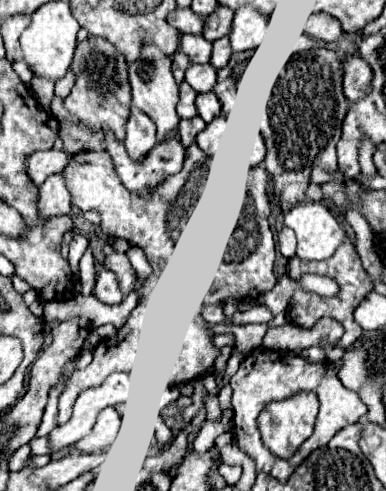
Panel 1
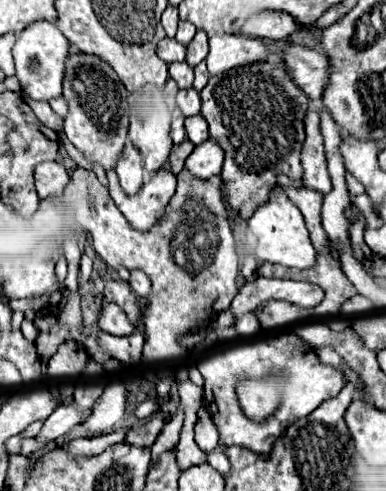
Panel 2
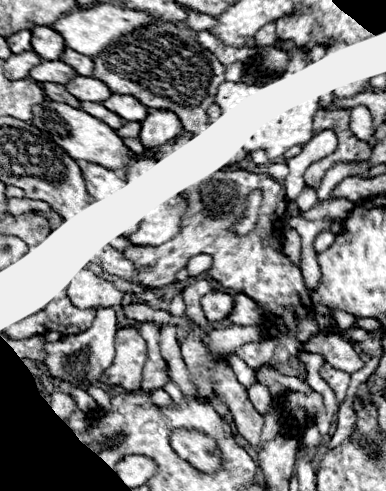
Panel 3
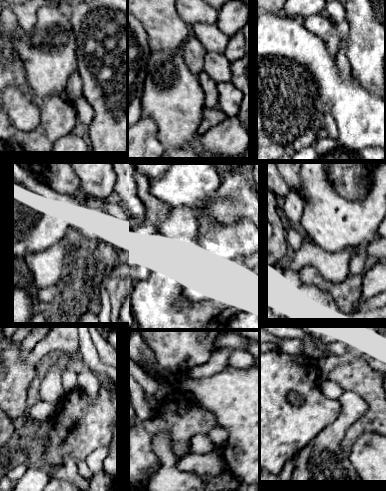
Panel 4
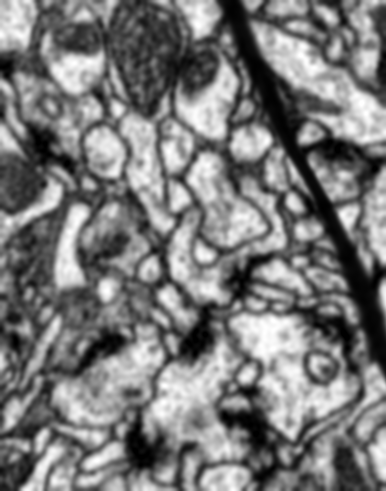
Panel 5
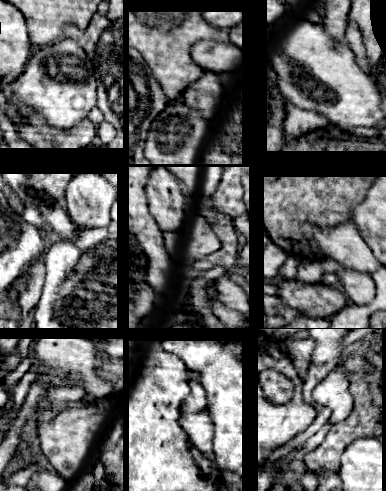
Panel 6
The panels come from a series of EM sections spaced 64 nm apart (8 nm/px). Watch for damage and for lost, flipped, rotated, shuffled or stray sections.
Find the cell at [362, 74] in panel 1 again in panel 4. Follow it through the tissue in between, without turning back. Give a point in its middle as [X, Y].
[317, 23]

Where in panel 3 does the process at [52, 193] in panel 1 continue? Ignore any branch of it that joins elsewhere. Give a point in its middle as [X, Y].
[86, 357]

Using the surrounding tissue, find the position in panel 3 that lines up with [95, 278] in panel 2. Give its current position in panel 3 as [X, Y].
[169, 302]

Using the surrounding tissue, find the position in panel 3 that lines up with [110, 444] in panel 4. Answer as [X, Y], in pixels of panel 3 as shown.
[326, 393]

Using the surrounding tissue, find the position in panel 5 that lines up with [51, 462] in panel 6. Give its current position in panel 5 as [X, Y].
[54, 414]

